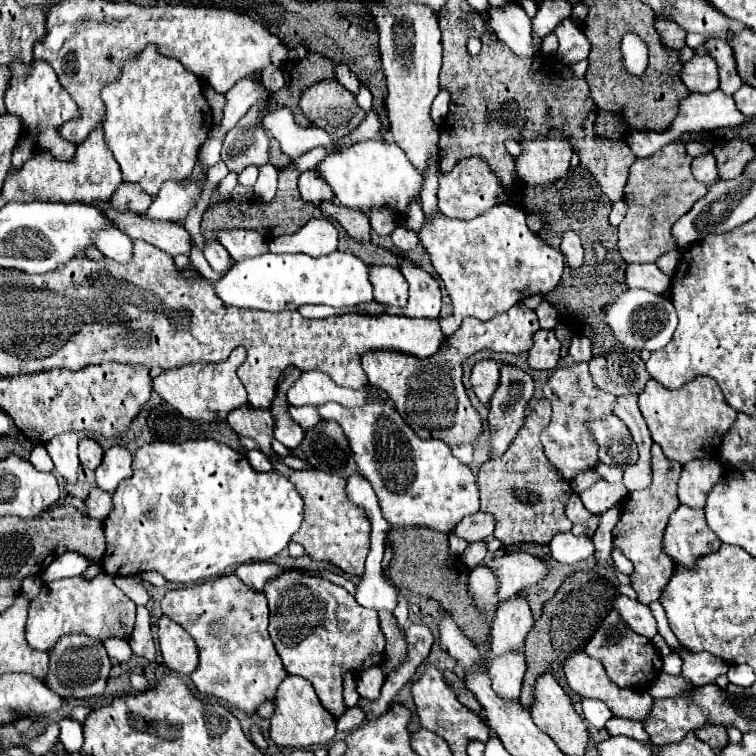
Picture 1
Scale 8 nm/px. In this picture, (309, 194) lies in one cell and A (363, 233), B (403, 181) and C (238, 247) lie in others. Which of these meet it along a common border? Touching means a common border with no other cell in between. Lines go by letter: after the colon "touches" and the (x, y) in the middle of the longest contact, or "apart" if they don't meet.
A: touches (325, 201)
B: touches (325, 182)
C: apart

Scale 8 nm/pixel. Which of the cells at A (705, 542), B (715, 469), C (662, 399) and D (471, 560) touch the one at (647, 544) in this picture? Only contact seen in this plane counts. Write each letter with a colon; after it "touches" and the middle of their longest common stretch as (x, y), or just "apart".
A: touches (663, 535)
B: touches (677, 485)
C: touches (665, 455)
D: apart

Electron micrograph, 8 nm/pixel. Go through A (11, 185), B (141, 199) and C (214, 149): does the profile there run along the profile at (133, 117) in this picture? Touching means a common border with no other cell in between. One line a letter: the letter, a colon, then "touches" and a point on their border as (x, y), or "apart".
A: touches (111, 152)
B: touches (139, 186)
C: touches (200, 146)

